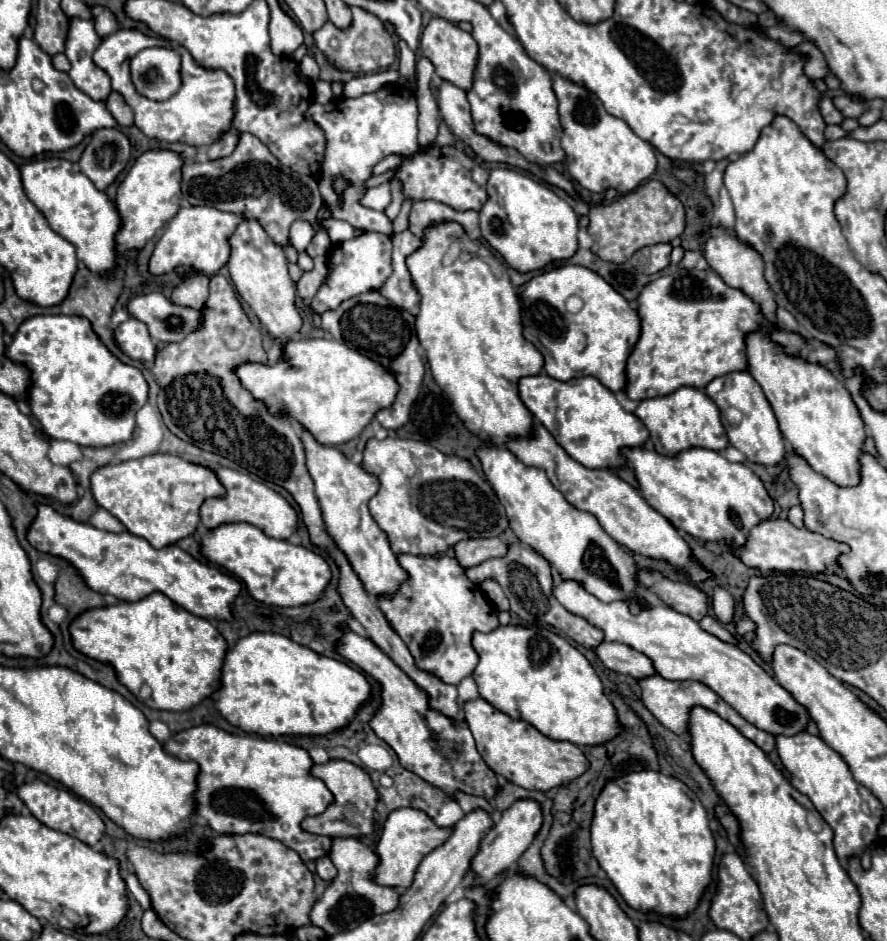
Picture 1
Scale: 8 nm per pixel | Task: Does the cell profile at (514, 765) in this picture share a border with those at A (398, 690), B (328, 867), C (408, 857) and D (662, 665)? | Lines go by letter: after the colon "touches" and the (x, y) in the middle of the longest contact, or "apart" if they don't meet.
A: touches (478, 750)
B: apart
C: apart
D: apart

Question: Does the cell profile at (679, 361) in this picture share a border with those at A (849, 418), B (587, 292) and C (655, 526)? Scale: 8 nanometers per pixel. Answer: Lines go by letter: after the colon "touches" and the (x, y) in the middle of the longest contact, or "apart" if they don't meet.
A: touches (746, 344)
B: touches (632, 348)
C: apart

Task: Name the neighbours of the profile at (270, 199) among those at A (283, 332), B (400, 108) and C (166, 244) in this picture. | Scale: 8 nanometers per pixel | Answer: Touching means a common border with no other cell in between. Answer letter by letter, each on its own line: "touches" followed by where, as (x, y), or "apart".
A: touches (266, 232)
B: touches (319, 192)
C: touches (217, 209)

